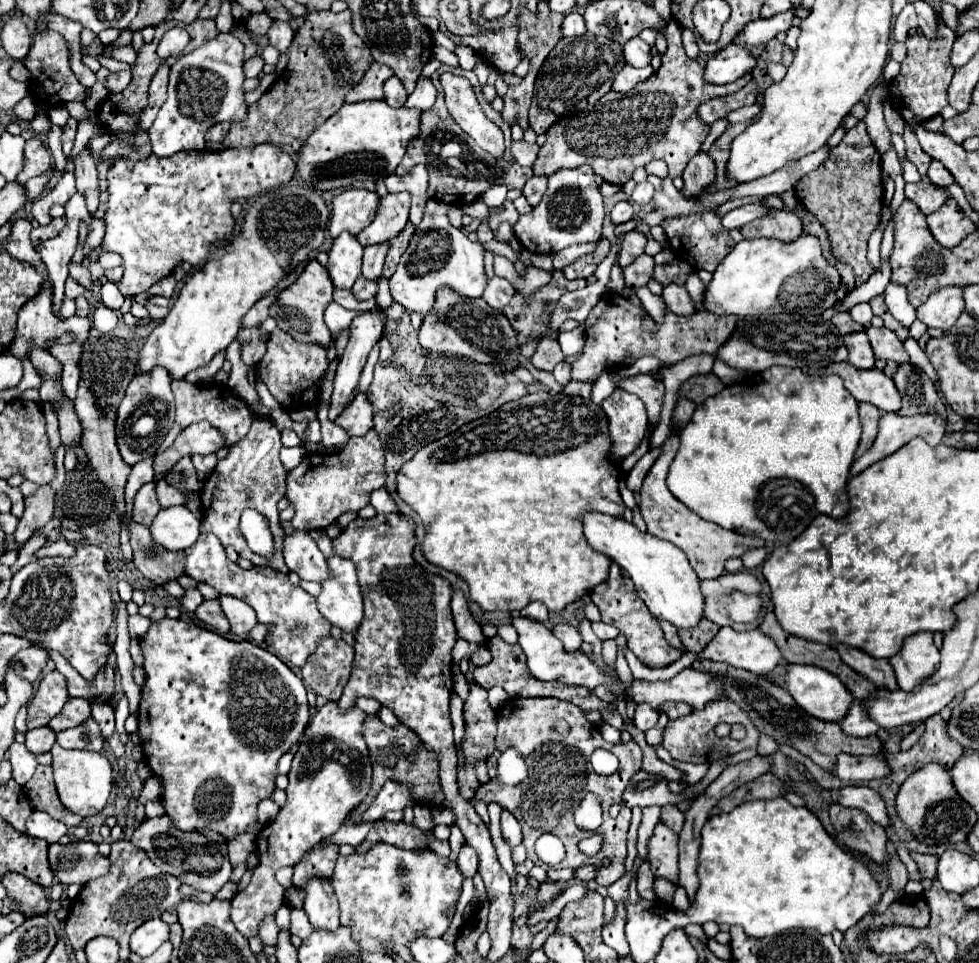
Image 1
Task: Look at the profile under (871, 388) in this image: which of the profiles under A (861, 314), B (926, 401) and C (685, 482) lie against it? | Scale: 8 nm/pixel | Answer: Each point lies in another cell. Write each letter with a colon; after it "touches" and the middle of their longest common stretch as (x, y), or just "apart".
A: apart
B: touches (898, 393)
C: touches (844, 386)

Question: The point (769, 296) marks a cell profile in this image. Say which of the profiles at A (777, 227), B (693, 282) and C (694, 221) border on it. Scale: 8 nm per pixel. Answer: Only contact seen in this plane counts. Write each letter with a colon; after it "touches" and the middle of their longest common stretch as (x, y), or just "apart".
A: touches (774, 237)
B: touches (704, 296)
C: touches (724, 257)

